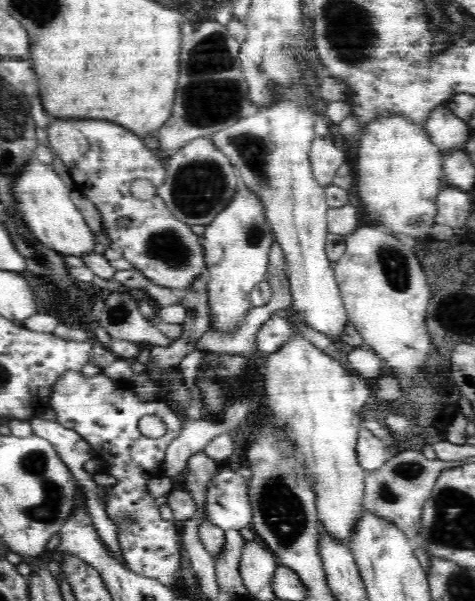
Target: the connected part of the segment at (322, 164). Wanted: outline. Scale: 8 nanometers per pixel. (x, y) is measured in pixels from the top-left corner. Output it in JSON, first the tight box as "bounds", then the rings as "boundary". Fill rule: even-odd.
{"bounds":[309,136,344,188],"boundary":[[[319,136],[311,142],[309,161],[317,183],[323,188],[333,183],[337,169],[343,165],[344,153],[341,146],[335,145],[331,136]]]}

